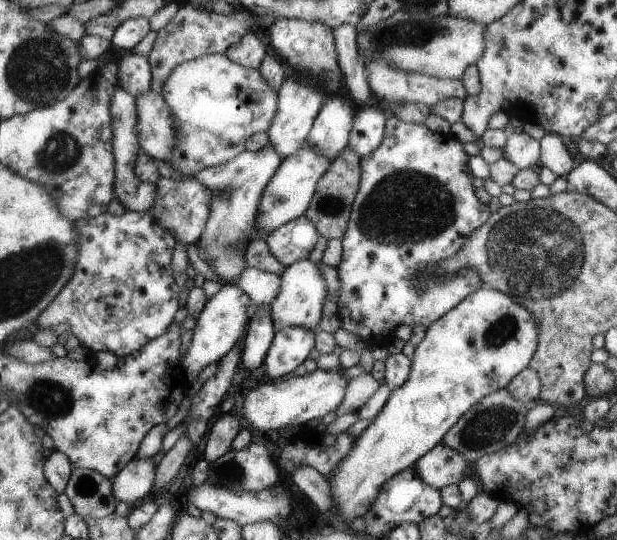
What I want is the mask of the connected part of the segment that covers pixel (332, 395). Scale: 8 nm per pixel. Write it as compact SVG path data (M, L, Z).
M319 368L304 375L290 375L277 381L265 381L251 390L243 402L242 418L245 425L261 435L268 430L279 430L286 426L304 428L309 420L319 420L340 406L348 382L345 370L324 371Z

